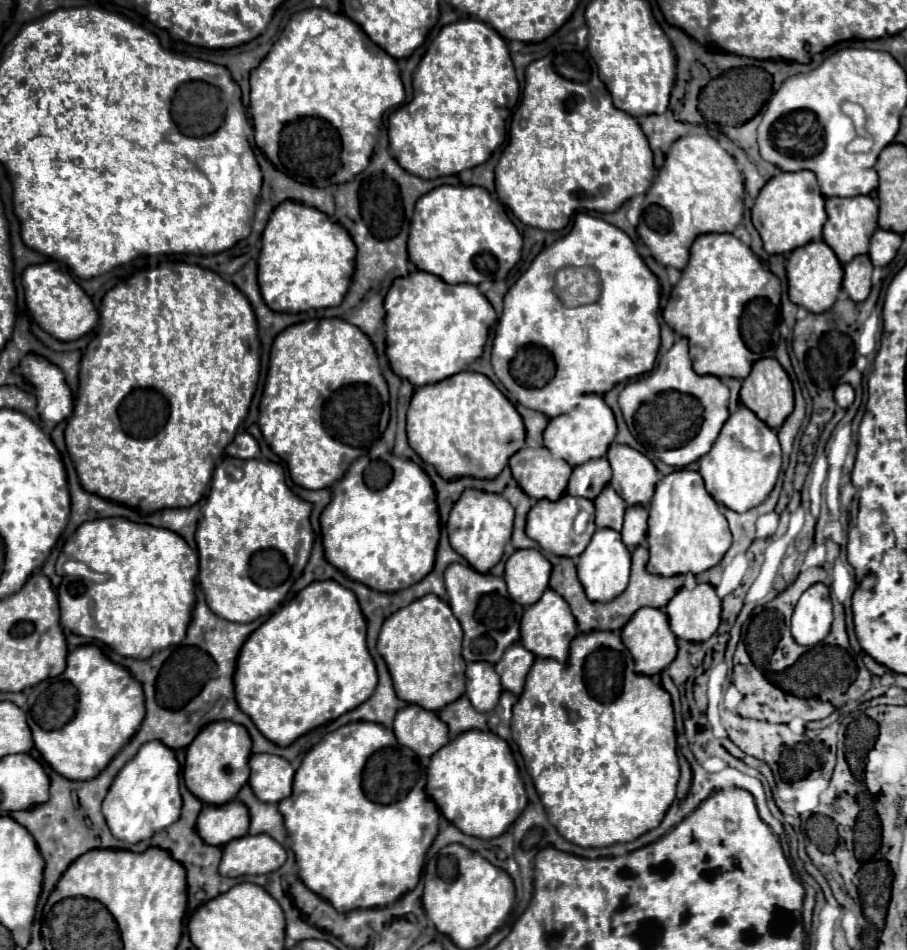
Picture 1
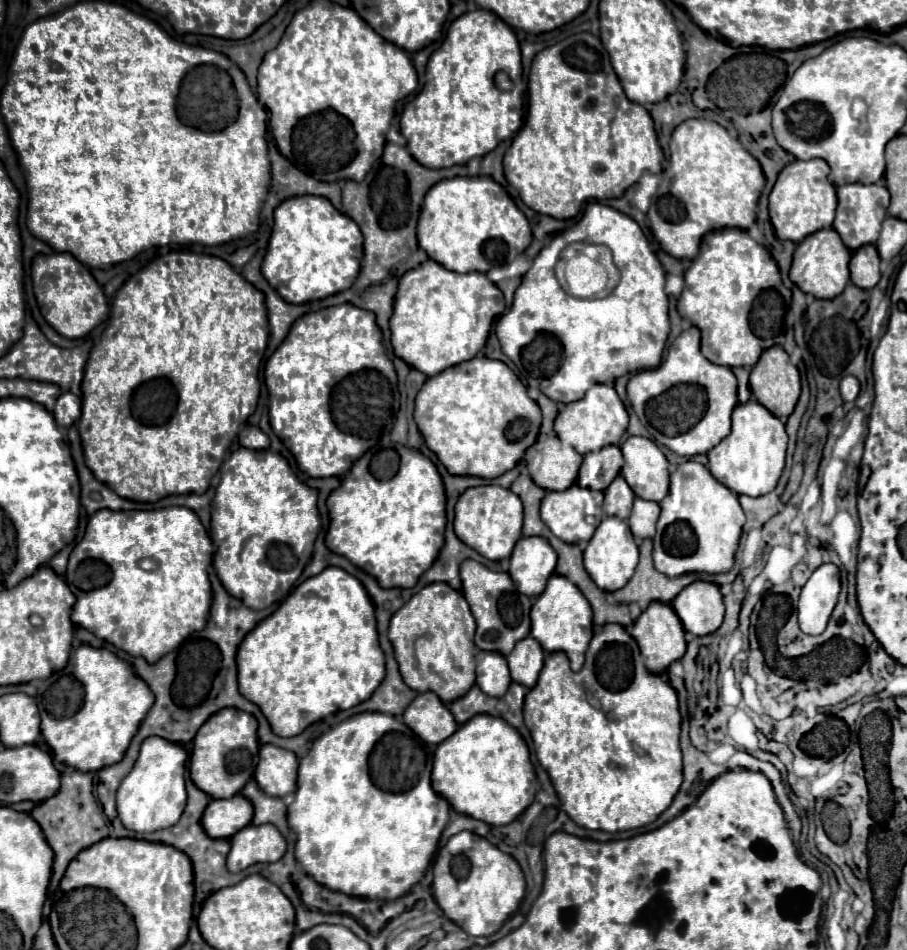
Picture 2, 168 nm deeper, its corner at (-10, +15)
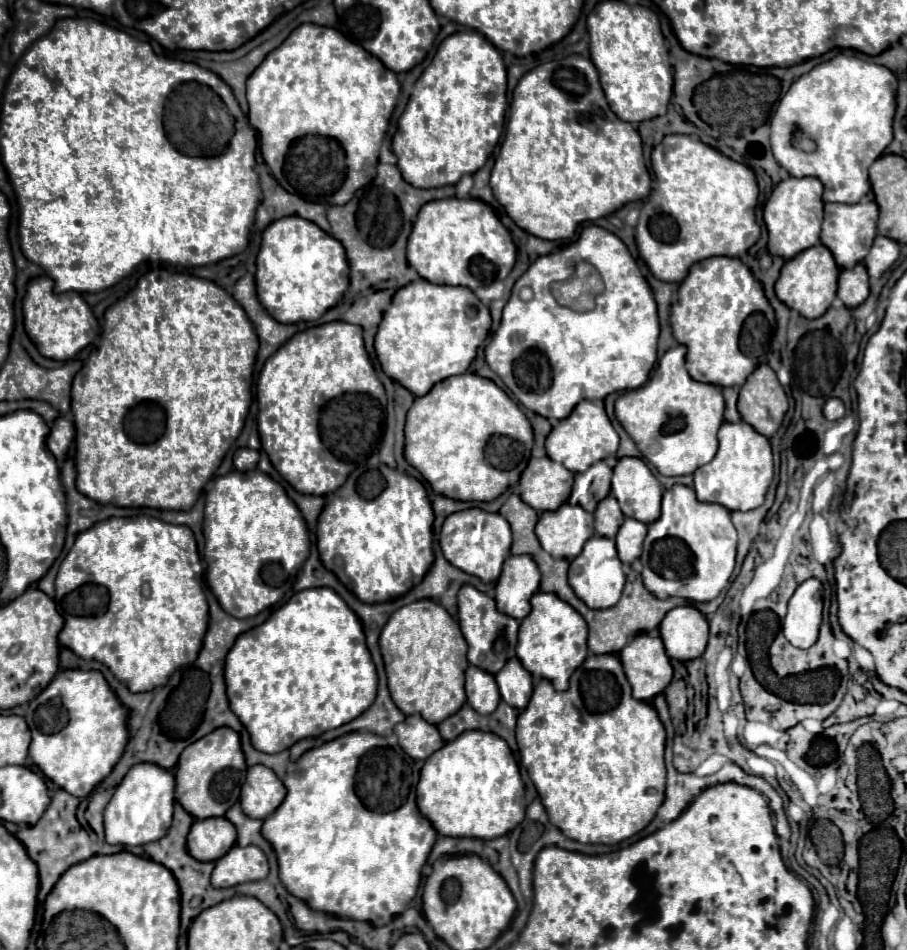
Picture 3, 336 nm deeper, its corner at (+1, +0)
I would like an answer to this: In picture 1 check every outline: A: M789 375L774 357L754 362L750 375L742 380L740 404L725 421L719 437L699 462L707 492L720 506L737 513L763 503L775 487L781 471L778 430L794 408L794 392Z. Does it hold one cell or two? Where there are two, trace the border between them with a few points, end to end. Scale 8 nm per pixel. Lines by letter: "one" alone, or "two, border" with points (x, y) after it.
A: two, border (741, 403), (759, 417), (776, 431)

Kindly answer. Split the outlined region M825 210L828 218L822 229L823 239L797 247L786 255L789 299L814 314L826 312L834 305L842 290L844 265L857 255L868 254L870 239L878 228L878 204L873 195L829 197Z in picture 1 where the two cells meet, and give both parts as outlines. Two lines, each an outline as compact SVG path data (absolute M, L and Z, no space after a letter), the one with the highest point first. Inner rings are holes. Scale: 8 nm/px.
M873 195L829 197L825 200L827 221L822 229L823 239L834 251L842 266L857 255L868 254L870 239L878 228L878 204Z
M812 241L797 247L786 255L788 296L791 303L804 307L811 313L823 313L831 309L842 290L844 266L839 262L825 241Z

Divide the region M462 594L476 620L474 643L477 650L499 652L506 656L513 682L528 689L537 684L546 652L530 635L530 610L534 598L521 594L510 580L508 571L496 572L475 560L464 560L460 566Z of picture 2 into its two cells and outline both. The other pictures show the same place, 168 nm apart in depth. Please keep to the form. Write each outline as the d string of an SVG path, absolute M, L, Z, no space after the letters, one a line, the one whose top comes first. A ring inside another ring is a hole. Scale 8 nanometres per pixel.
M464 560L460 566L462 594L476 620L474 643L477 650L499 652L508 656L519 640L530 635L530 610L534 598L521 594L510 580L508 571L496 572L475 560Z
M529 635L515 644L506 659L512 681L531 689L537 684L546 652L537 640Z

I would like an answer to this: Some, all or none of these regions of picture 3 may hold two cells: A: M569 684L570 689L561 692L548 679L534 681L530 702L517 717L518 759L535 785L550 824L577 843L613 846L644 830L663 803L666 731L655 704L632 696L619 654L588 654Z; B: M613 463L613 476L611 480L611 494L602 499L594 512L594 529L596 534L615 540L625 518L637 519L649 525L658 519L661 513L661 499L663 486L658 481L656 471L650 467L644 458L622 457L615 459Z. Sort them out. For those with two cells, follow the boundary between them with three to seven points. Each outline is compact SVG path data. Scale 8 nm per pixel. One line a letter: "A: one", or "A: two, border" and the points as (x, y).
A: one
B: two, border (610, 494), (617, 500), (621, 513), (625, 517)

